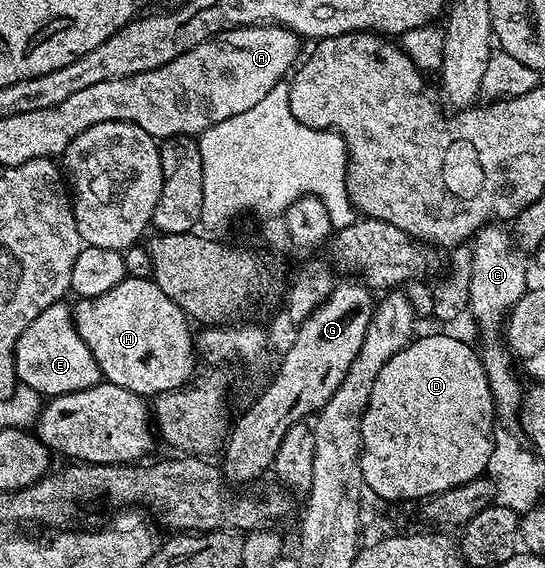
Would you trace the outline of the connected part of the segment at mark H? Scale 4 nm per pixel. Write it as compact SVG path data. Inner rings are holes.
M127 276L121 280L108 294L100 294L97 298L81 298L73 305L74 325L84 338L88 350L92 350L92 358L100 366L103 377L116 386L124 386L124 390L132 390L137 396L153 398L161 392L171 392L181 388L195 375L194 356L196 360L196 336L190 327L191 321L185 312L156 286L153 279Z

